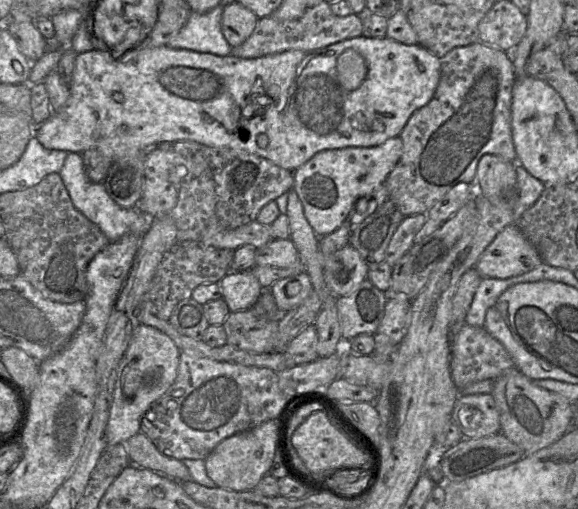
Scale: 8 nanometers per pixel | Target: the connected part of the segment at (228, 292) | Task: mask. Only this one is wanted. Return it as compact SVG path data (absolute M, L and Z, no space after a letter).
M251 270L230 271L218 284L230 312L251 308L264 290Z

